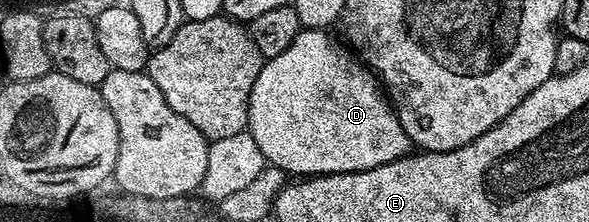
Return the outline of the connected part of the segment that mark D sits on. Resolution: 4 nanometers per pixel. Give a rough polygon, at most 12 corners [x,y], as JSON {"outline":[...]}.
{"outline":[[325,29],[263,64],[248,132],[287,175],[359,173],[412,146]]}

